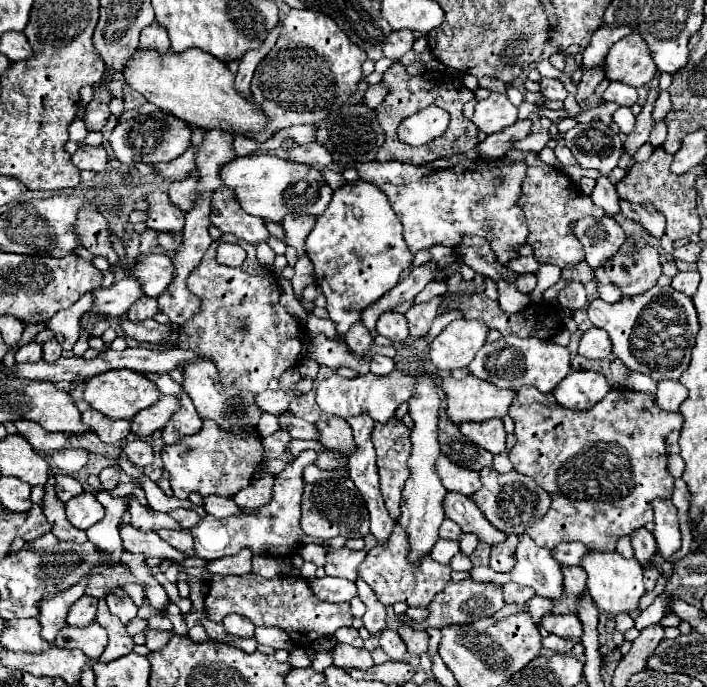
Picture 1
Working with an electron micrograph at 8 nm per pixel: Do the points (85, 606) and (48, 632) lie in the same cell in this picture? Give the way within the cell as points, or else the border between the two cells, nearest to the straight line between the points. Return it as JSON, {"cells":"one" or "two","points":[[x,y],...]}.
{"cells":"two","points":[[67,624],[66,617],[70,607],[85,594]]}

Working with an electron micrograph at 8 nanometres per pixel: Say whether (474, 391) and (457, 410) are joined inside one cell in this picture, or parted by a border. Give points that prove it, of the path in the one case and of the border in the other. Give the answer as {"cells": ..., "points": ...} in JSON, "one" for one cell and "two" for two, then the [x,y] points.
{"cells":"one","points":[[461,397]]}

